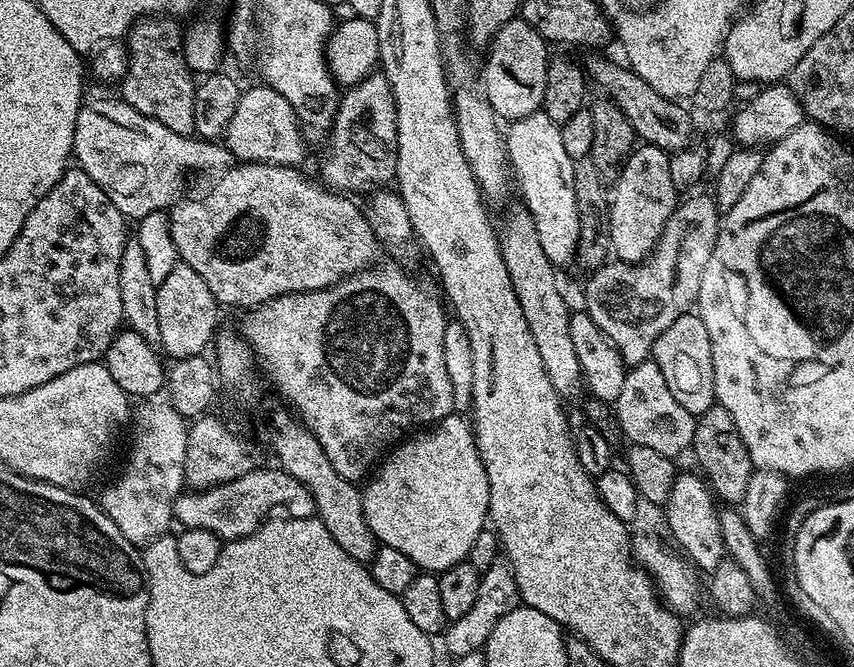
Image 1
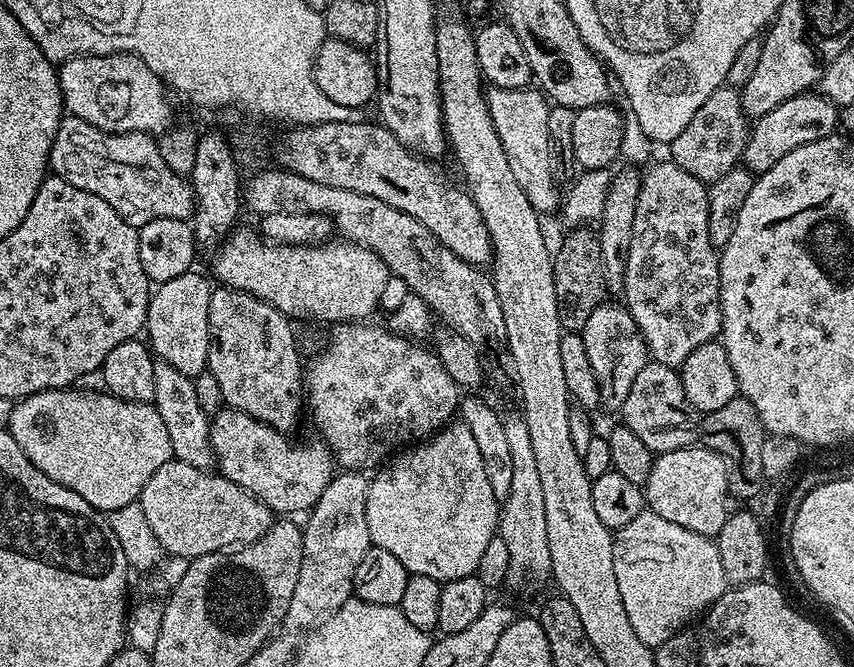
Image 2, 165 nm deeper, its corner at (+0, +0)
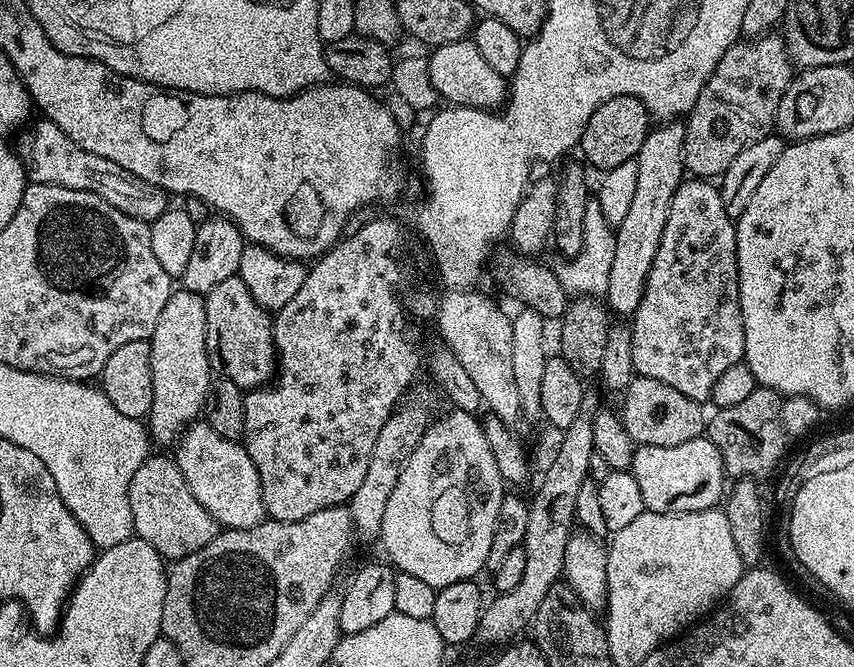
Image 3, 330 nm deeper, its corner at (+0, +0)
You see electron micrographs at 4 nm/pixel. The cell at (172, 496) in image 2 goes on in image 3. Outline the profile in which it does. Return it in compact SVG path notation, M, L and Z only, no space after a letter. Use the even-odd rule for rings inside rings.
M156 454L149 455L148 459L142 462L142 466L134 470L134 478L130 478L130 514L135 535L150 542L150 546L154 546L160 556L172 562L194 554L194 550L202 550L202 546L214 539L218 531L216 521L202 506L202 502L198 502L198 498L190 494L190 486L186 486L175 459L168 457L167 460L166 457Z

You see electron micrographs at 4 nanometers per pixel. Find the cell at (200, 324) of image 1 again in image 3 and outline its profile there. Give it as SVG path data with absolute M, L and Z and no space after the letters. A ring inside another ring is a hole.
M173 291L158 317L151 338L150 370L154 378L154 402L146 417L153 445L175 445L184 429L201 415L204 399L214 379L206 354L206 306L199 292Z

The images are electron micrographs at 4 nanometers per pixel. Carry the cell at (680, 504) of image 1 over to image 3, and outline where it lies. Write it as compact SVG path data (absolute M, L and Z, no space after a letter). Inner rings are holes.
M707 435L694 438L690 442L682 442L682 446L646 446L639 445L632 453L630 469L633 478L642 489L642 502L650 512L697 512L717 507L721 503L721 487L726 473L722 454L718 454L718 446L710 442Z

